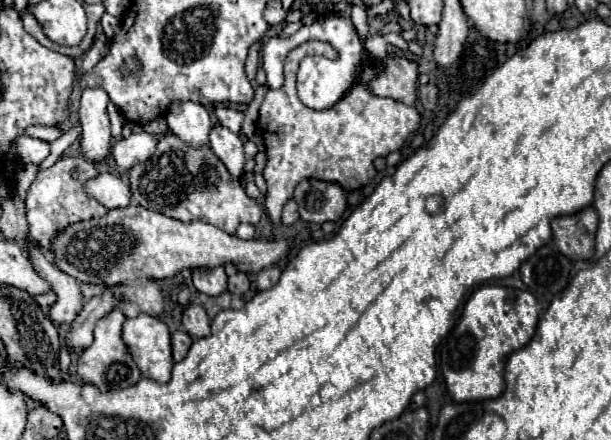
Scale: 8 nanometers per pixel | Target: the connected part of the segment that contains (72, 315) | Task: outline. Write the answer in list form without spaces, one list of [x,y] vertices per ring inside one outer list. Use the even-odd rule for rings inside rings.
[[[30,245],[30,261],[34,263],[34,269],[50,283],[52,291],[58,295],[56,303],[50,309],[50,319],[56,325],[62,325],[62,323],[70,325],[76,319],[76,315],[84,303],[78,283],[70,275],[64,275],[60,269],[56,269],[52,263],[48,263],[46,257],[42,255],[42,251],[32,245]]]

